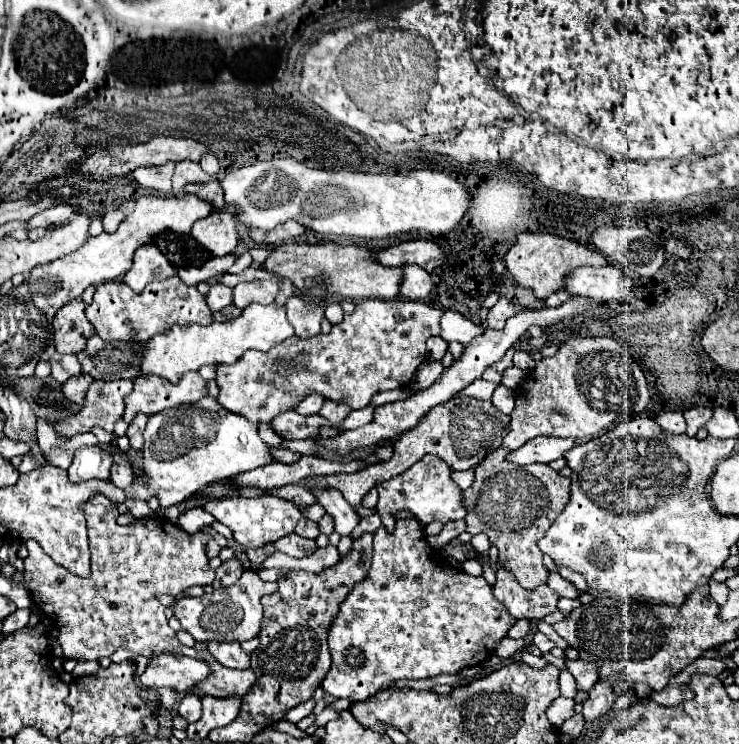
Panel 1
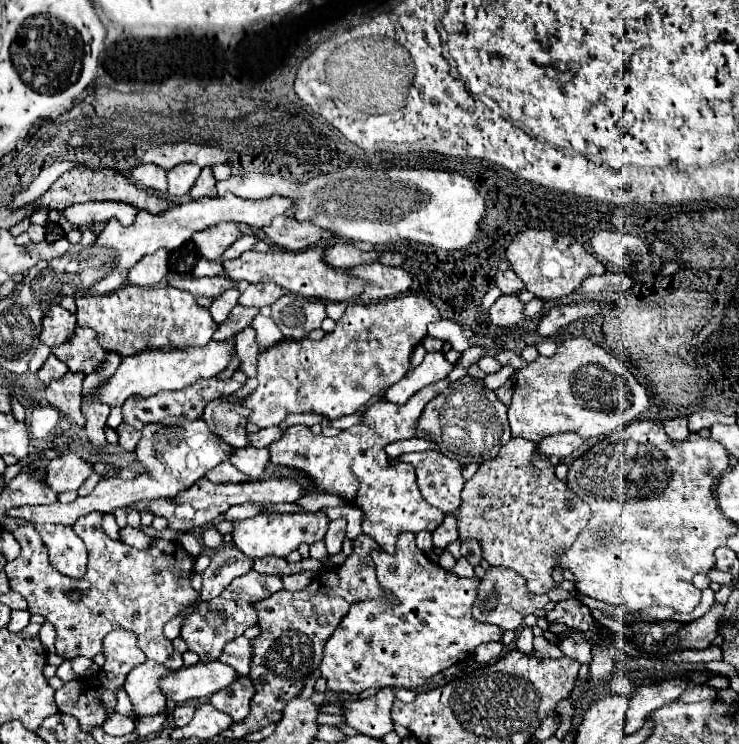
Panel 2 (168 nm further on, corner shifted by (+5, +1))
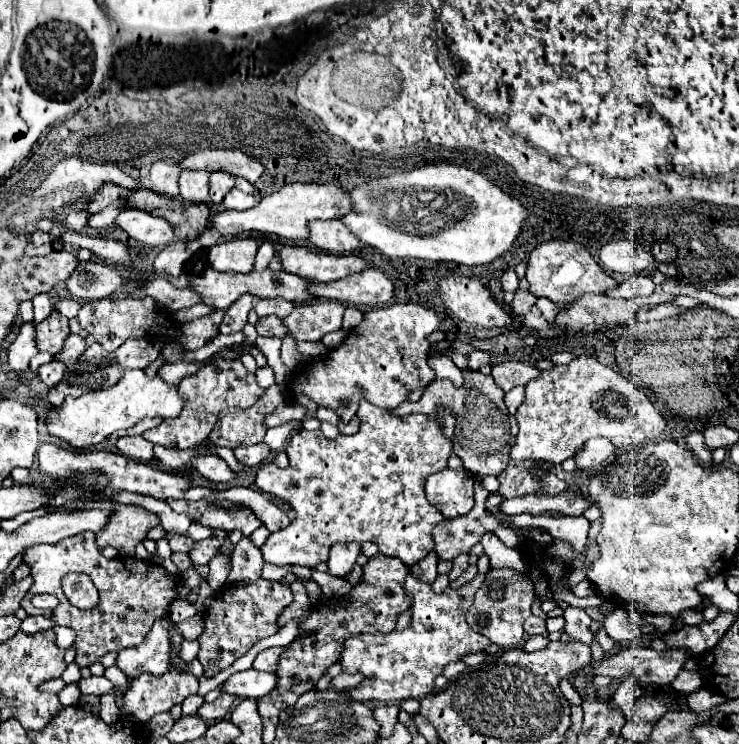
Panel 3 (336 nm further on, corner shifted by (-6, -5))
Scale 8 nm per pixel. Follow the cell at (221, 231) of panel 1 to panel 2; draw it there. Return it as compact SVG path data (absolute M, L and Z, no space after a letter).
M217 224L217 228L207 228L205 232L195 232L193 242L207 260L219 260L223 252L241 236L237 224Z

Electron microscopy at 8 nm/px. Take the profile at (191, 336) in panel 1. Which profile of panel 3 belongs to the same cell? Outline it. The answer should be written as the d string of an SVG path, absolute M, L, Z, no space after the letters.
M126 370L124 376L110 388L90 390L80 398L68 396L62 408L54 408L46 414L48 432L66 440L76 448L88 448L90 444L102 442L116 430L126 430L134 426L142 418L176 418L184 406L184 398L180 398L178 384L168 384L160 374L148 376L144 370Z

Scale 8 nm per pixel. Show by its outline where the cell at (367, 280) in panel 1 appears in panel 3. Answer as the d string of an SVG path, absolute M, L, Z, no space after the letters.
M208 268L202 276L190 276L190 282L192 282L192 290L198 292L204 300L204 304L210 304L210 306L216 306L220 310L226 310L230 304L234 304L242 294L254 294L258 298L276 298L276 296L282 296L286 300L298 300L298 302L314 302L318 300L314 294L310 294L310 286L312 282L308 282L306 278L300 278L296 274L288 274L286 270L272 270L272 268L266 268L262 272L248 272L248 274L238 274L238 272L218 272L218 270L212 270Z

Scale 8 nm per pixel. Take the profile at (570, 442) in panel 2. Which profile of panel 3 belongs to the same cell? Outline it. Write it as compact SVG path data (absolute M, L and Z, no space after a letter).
M590 438L582 450L576 454L576 466L580 470L588 470L592 466L602 464L608 456L614 454L614 446L612 442L608 442L606 438Z

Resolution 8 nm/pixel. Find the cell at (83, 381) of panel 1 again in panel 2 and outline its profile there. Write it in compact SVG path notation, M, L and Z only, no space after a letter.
M67 372L59 380L51 380L47 386L47 400L53 408L61 410L77 425L85 426L85 418L81 414L82 384L85 374Z

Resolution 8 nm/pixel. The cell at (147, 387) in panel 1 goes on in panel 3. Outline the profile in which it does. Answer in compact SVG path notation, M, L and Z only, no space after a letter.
M222 360L222 366L207 364L198 373L185 377L179 384L179 392L187 398L180 416L166 418L160 426L150 428L142 434L152 444L162 444L176 450L194 448L208 438L218 420L218 414L224 408L250 408L262 396L264 388L256 384L256 376L250 374L240 360Z

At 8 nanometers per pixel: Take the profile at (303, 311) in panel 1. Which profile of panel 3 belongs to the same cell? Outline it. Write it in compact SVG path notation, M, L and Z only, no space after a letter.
M316 300L298 304L292 314L282 318L288 332L298 340L320 340L328 332L342 328L344 304L332 300Z

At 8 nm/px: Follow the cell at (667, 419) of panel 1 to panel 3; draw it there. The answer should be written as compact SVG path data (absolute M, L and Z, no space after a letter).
M690 432L690 434L686 436L686 444L688 444L688 448L700 458L702 464L710 464L710 462L712 462L712 452L710 452L708 446L704 444L702 432Z

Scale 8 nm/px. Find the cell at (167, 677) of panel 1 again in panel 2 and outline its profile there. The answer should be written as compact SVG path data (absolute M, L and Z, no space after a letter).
M215 660L213 664L195 664L191 668L183 666L175 674L165 676L161 680L161 690L167 698L175 700L177 704L195 700L195 698L209 698L215 692L231 686L237 678L241 678L231 666Z

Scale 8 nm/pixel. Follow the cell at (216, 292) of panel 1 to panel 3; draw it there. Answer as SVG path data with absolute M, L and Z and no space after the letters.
M244 294L238 298L224 314L224 320L220 324L222 334L232 334L232 332L242 332L242 328L248 324L248 312L254 306L252 294Z

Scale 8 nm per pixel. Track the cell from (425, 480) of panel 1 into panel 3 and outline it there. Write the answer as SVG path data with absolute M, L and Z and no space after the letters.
M364 400L364 402L360 402L358 416L360 416L360 420L362 420L360 430L358 430L356 434L352 434L352 436L344 436L344 434L342 434L342 436L338 436L336 440L328 440L320 430L300 430L298 434L294 434L294 436L288 440L288 446L286 446L286 454L288 454L288 458L290 458L288 468L278 468L274 462L270 462L270 464L266 464L266 466L262 466L262 468L258 470L258 474L256 474L256 484L258 484L262 490L266 490L266 492L270 492L270 494L276 494L276 496L280 496L282 500L286 500L286 502L290 504L290 508L294 508L294 512L296 512L294 520L292 520L284 530L272 532L272 534L266 538L266 542L262 544L260 550L262 550L264 560L266 560L268 564L276 564L276 566L294 564L294 566L308 566L308 568L312 568L312 566L316 566L316 564L328 560L328 550L330 550L330 546L336 544L336 542L358 542L358 544L362 544L362 542L370 540L370 542L378 544L378 550L380 550L382 554L400 558L408 568L414 566L416 562L420 562L420 560L432 550L432 528L434 528L438 522L442 522L442 514L426 500L424 482L426 482L426 476L430 476L432 472L438 472L438 470L446 468L448 458L450 458L450 444L452 444L452 442L444 436L444 432L440 430L440 426L438 426L428 414L394 416L394 414L390 414L388 410L376 408L374 404L370 404L370 402Z

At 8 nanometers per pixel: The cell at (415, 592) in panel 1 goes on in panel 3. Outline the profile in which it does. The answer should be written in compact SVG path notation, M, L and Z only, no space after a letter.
M412 572L404 580L404 592L412 598L410 628L394 630L390 634L360 634L344 642L344 654L340 656L342 672L360 674L362 682L356 690L348 690L354 700L378 700L400 702L406 698L422 700L434 692L434 680L450 662L458 662L468 654L484 652L492 642L470 630L466 612L472 606L476 590L484 584L484 574L476 574L460 588L446 588L436 594L432 584L412 578Z

